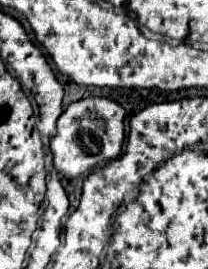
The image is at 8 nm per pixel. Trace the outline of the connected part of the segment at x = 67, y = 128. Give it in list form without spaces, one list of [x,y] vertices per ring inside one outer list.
[[[87,97],[71,103],[57,119],[57,135],[51,139],[53,161],[59,173],[67,179],[93,171],[99,163],[121,155],[125,135],[125,109],[107,97]]]

